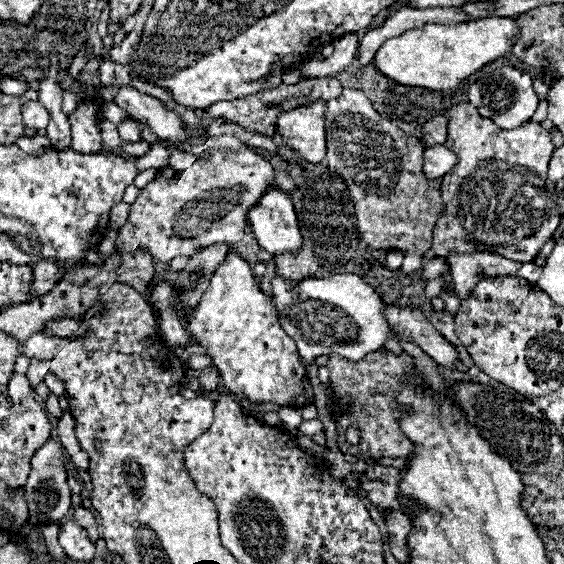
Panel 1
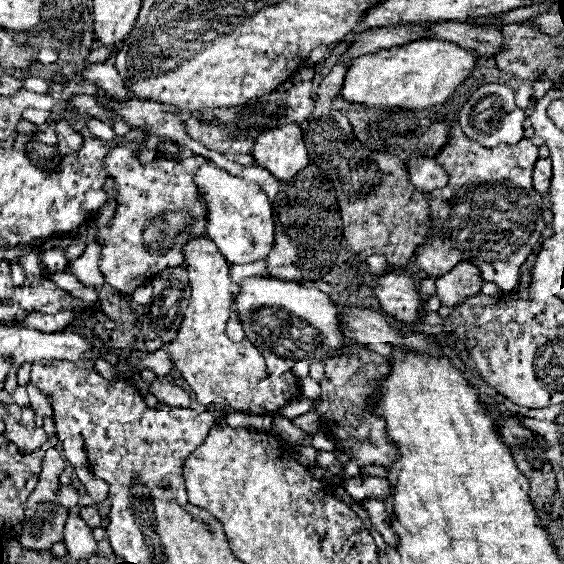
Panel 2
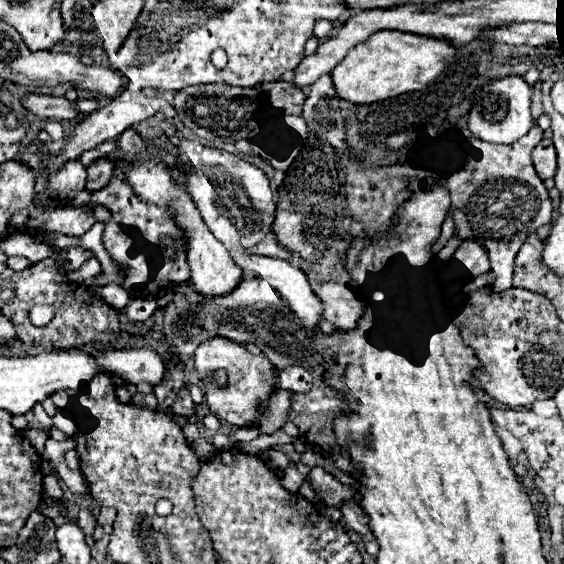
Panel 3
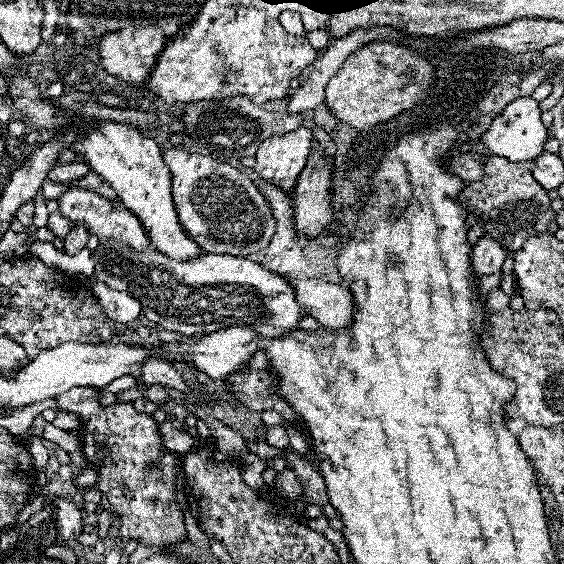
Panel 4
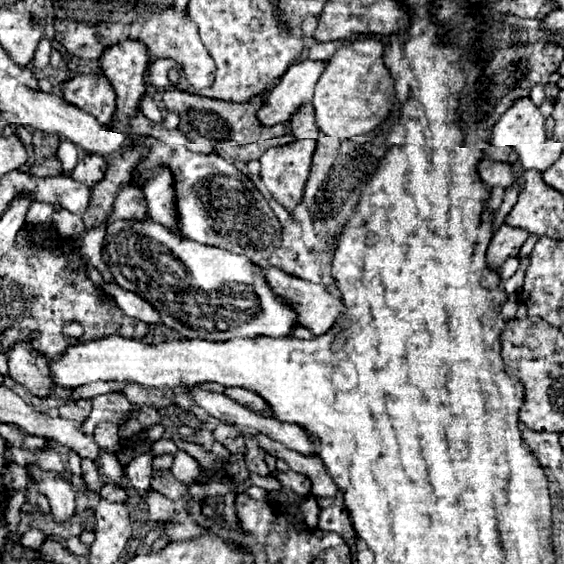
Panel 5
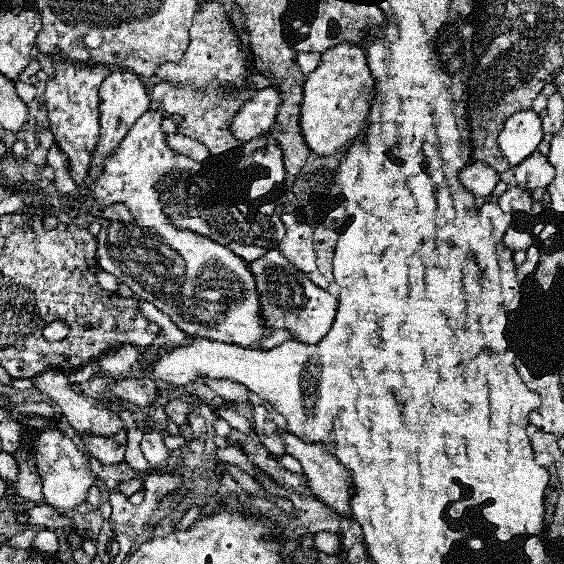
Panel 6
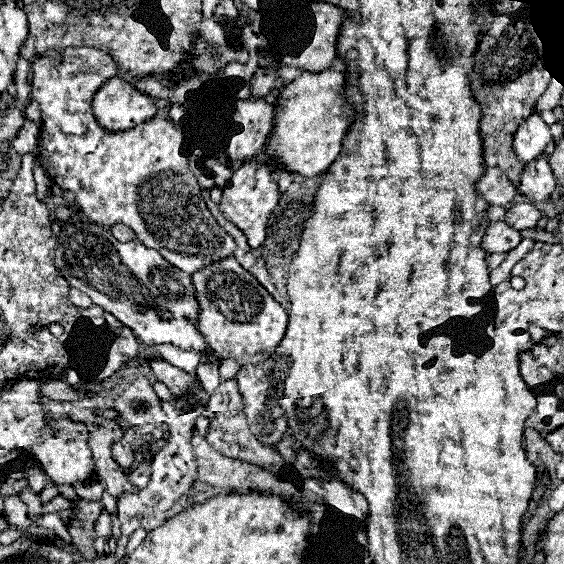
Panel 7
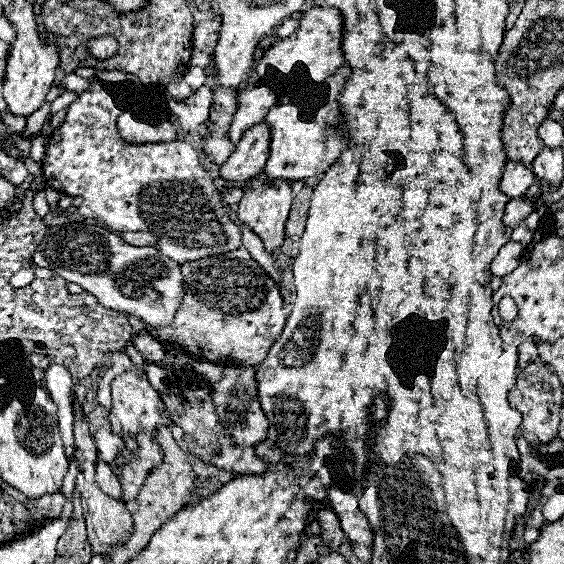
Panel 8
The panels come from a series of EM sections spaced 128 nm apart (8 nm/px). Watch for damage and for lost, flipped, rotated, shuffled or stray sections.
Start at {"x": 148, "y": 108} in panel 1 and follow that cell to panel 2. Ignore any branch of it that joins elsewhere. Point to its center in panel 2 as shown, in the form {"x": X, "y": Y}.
{"x": 106, "y": 77}

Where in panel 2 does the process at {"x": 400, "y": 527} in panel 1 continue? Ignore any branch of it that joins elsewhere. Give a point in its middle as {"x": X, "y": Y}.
{"x": 376, "y": 508}

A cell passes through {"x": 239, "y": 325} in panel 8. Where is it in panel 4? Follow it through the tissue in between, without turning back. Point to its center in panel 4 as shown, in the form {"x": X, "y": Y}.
{"x": 327, "y": 302}

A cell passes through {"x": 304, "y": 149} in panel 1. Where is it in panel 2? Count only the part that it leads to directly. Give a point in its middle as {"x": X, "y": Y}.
{"x": 282, "y": 150}

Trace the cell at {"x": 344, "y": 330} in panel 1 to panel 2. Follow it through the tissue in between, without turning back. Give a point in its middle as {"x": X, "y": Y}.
{"x": 292, "y": 325}

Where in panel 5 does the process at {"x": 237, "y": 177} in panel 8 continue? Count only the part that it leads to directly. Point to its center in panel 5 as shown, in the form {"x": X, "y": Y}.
{"x": 298, "y": 87}

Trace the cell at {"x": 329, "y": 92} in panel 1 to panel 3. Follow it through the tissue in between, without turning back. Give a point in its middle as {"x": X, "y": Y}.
{"x": 218, "y": 112}

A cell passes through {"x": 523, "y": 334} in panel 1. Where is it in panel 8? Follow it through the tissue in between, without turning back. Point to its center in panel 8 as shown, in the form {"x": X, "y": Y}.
{"x": 539, "y": 399}

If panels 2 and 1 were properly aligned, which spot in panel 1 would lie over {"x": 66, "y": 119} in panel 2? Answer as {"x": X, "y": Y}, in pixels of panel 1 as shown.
{"x": 69, "y": 126}

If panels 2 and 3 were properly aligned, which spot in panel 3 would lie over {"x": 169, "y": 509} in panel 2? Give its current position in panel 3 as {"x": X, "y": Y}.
{"x": 166, "y": 524}

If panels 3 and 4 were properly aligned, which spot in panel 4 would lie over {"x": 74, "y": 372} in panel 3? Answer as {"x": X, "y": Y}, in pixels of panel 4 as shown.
{"x": 68, "y": 370}

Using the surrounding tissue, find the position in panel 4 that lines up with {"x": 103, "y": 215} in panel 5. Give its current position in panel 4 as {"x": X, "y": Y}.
{"x": 92, "y": 220}

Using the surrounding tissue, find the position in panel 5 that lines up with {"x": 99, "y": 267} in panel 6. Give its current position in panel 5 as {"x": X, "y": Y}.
{"x": 92, "y": 269}

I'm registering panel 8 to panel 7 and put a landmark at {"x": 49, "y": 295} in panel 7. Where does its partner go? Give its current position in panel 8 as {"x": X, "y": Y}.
{"x": 39, "y": 279}

